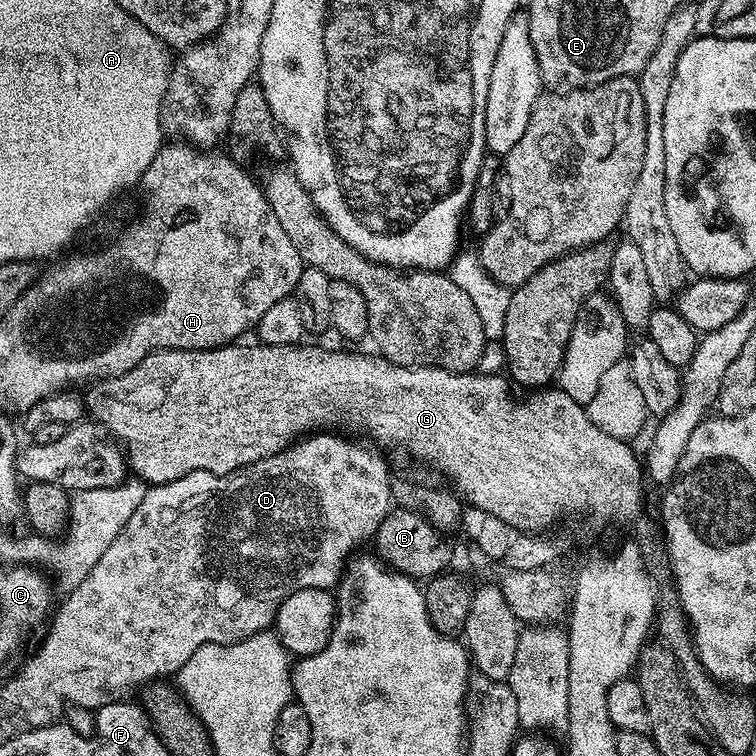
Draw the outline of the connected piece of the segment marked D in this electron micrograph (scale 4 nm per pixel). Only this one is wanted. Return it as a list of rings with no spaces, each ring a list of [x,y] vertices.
[[[321,430],[297,440],[289,448],[284,448],[272,456],[248,464],[226,476],[216,476],[213,472],[191,472],[169,484],[151,485],[142,498],[138,510],[131,515],[129,524],[121,530],[113,545],[98,560],[93,570],[83,580],[82,586],[63,597],[64,605],[61,608],[59,605],[55,609],[50,622],[52,629],[49,630],[44,645],[37,650],[36,656],[30,657],[25,662],[24,669],[5,686],[4,716],[8,719],[12,730],[47,728],[48,725],[57,723],[61,719],[66,705],[73,709],[95,710],[104,704],[127,701],[131,697],[128,695],[136,687],[139,689],[141,686],[175,677],[180,668],[188,664],[190,654],[194,654],[194,650],[207,644],[236,644],[239,640],[250,640],[254,634],[271,629],[276,619],[276,611],[290,594],[311,588],[331,589],[345,571],[350,557],[357,551],[355,548],[363,540],[371,541],[375,537],[378,526],[388,517],[394,504],[392,476],[390,471],[388,472],[387,462],[379,456],[381,453],[375,447],[367,443],[359,444],[356,440],[359,439]]]

